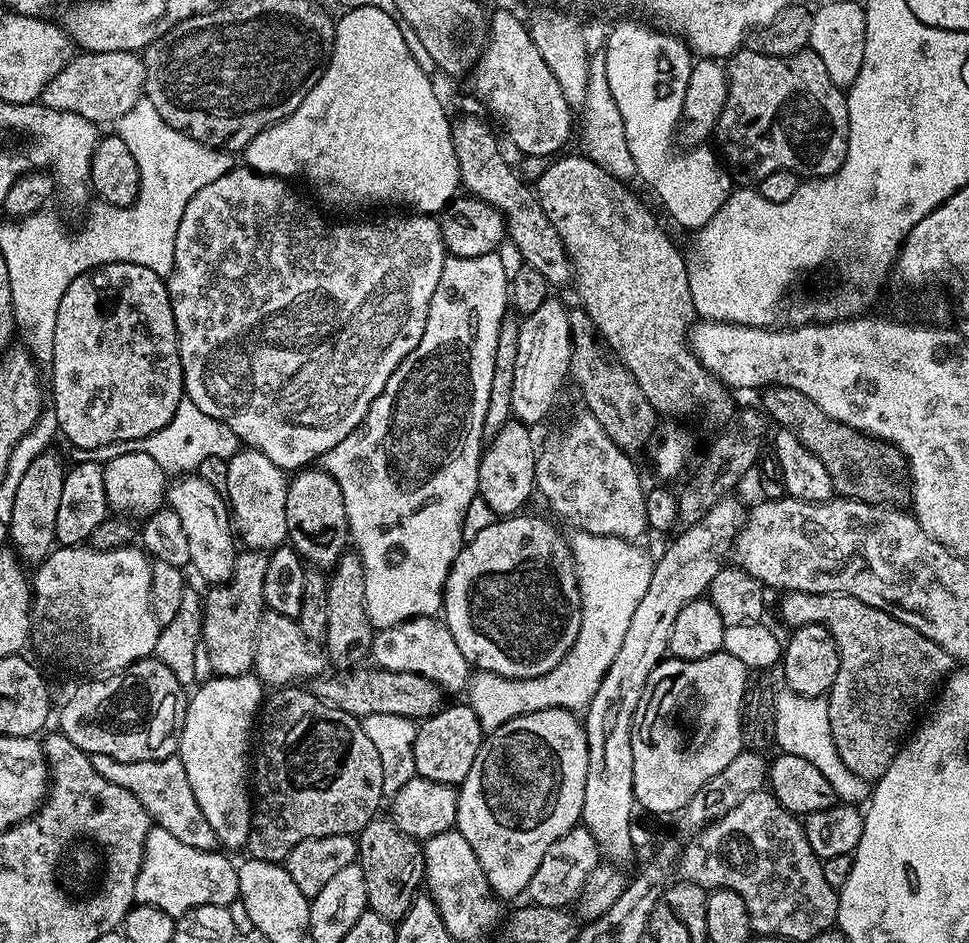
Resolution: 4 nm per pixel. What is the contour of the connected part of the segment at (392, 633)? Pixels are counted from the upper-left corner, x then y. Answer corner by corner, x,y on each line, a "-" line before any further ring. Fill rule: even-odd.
419,616
413,620
403,620
393,628
379,629
372,638
370,660
385,672
409,672
421,676
445,693
461,693
467,689
470,681
470,665
462,650
458,650
454,634
450,634
443,619
431,616

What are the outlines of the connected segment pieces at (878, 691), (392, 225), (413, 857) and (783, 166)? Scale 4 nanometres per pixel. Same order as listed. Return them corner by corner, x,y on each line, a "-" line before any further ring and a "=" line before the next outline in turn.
790,592
783,599
780,616
786,623
792,624
793,629
801,628
804,624
821,624
834,638
840,655
840,669
836,684
827,697
832,741
844,765
854,774
858,774
858,778
869,782
880,780
882,774
886,774
886,770
896,761
896,755
906,737
913,731
917,723
916,715
923,710
924,703
932,695
933,699
941,685
952,675
953,656
918,630
906,626
906,622
874,606
866,606
866,602
853,596
=
236,166
233,167
232,171
226,173
225,176
220,176
214,182
210,182
210,186
198,190
198,194
186,206
186,214
182,216
182,222
178,224
174,266
172,267
171,276
167,277
166,283
168,286
168,297
174,310
176,336
180,340
180,361
184,371
184,391
187,399
191,400
194,406
198,406
198,410
202,410
202,414
210,414
210,418
218,418
223,424
230,426
230,430
234,430
234,434
239,438
241,445
256,448
262,454
266,454
266,458
270,458
270,462
274,462
274,466
285,470
303,470
313,462
319,461
331,448
338,446
338,442
342,442
342,438
349,436
364,421
370,406
374,402
374,398
378,398
378,394
382,394
390,374
394,374
394,370
406,357
415,353
418,342
422,342
422,334
426,330
426,320
432,302
432,295
442,278
446,249
444,247
444,239
440,233
440,222
435,215
396,214
393,215
396,216
393,220
380,220
377,224
327,224
288,184
291,183
287,179
276,176
263,176
261,172
253,172
247,166
=
377,818
358,833
358,863
366,878
368,908
386,920
399,922
416,901
424,882
424,850
388,818
=
745,46
730,57
726,64
726,71
728,74
728,97
726,98
726,106
720,115
720,120
716,124
714,136
717,141
720,139
721,149
719,148
719,151
722,156
722,151
724,151
725,157
723,156
723,159
726,164
726,159
728,159
729,164
727,164
727,167
733,173
736,171
744,179
744,182
752,180
752,182
759,182
775,172
794,172
801,178
823,178
833,176
844,165
844,159
848,153
848,98
845,89
840,88
834,82
830,82
830,74
826,74
826,66
822,66
822,58
818,58
818,54
805,50
795,52
792,56
767,56

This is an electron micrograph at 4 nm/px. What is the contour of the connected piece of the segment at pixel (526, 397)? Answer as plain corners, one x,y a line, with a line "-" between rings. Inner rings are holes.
549,298
534,314
523,317
519,325
520,338
518,340
517,369
514,370
514,388
512,415
521,424
537,426
548,416
548,411
556,404
556,395
560,392
564,380
569,379
572,370
572,331
568,321
569,309
555,304
555,299

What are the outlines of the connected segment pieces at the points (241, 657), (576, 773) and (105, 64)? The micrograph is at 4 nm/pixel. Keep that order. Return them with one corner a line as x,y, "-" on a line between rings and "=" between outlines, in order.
244,550
237,555
232,576
224,584
218,584
207,589
203,597
204,634
202,642
210,656
215,675
218,676
247,676
253,671
256,663
256,635
262,614
266,610
264,603
264,583
266,582
266,566
268,556
255,550
=
562,708
542,709
536,713
528,713
525,716
514,718
512,721
506,722
500,729
496,729
493,732
487,733
483,737
478,754
474,758
474,766
470,766
470,774
466,774
464,783
459,785
458,788
458,814
456,815
455,831
462,834
462,838
466,838
466,842
470,842
470,846
474,846
474,854
478,854
478,862
482,862
482,870
486,870
486,878
490,882
492,891
501,898
507,898
507,896
516,896
527,893
528,883
530,878
534,878
534,870
538,870
538,866
542,866
542,858
546,858
546,854
556,845
558,838
562,838
566,833
574,827
577,827
581,823
584,815
584,799
586,798
586,776
588,774
588,734
584,731
583,723
571,711
=
81,51
44,88
42,103
59,112
73,112
92,124
118,122
144,96
144,61
134,52

